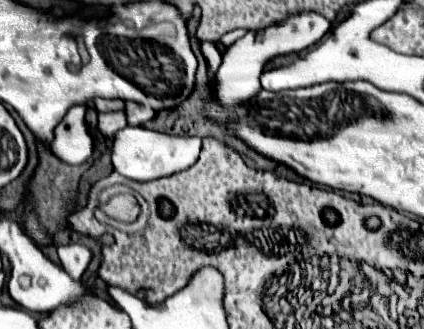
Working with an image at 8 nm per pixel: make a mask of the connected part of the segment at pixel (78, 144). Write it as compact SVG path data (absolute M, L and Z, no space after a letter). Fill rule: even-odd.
M78 104L66 112L62 122L54 128L52 150L60 160L72 166L84 164L94 150L94 138L90 136L88 125L84 122L84 112L86 106Z

